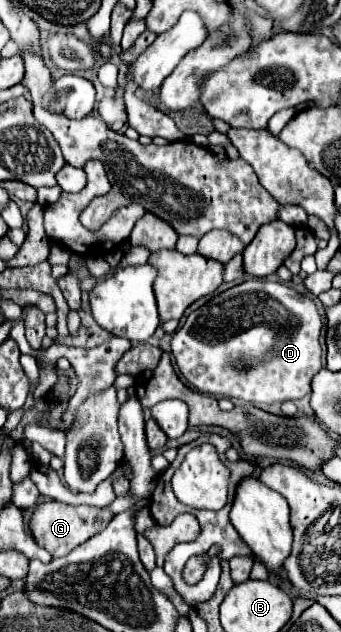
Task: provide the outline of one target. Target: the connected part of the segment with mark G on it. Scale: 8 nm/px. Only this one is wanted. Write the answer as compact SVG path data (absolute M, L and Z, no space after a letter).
M45 501L35 507L29 527L31 527L37 543L41 543L41 547L45 545L45 549L53 557L63 557L63 555L71 553L83 541L93 537L97 531L101 531L105 527L105 523L109 523L109 519L111 519L111 513L107 509L89 507L89 505L67 505L67 503L59 503L59 501Z

